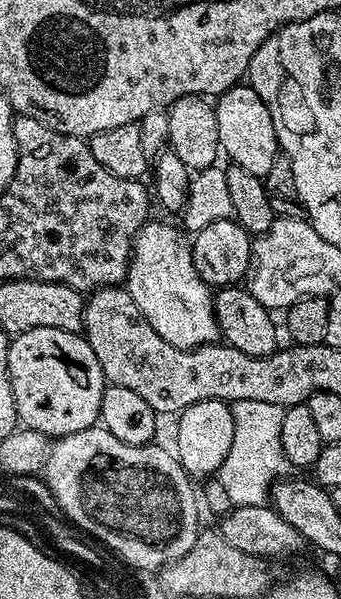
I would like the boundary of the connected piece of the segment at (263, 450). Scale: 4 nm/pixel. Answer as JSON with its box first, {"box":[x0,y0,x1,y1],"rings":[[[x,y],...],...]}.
{"box":[218,400,290,507],"rings":[[[262,400],[231,403],[234,416],[234,444],[226,452],[226,460],[218,471],[218,479],[226,488],[233,507],[262,506],[269,501],[273,482],[289,473],[290,467],[282,452],[282,416],[285,407]]]}

